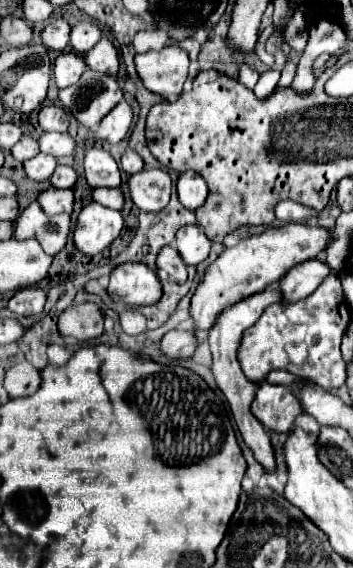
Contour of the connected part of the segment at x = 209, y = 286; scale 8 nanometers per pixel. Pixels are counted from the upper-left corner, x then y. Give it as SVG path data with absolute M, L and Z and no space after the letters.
M284 224L280 228L268 228L262 234L248 236L240 240L236 246L226 248L208 268L206 274L192 296L190 314L196 320L196 332L208 332L216 322L216 316L240 302L242 298L262 292L268 284L278 282L292 266L298 262L316 258L326 250L326 242L330 240L332 230L320 226L306 226L306 224Z

